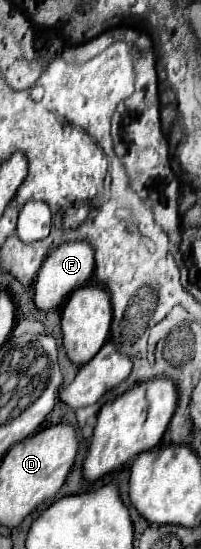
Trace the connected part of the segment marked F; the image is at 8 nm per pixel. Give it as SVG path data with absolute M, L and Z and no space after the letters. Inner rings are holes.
M76 240L76 242L64 242L58 248L54 248L48 258L44 260L36 280L34 280L34 302L40 310L56 310L60 308L68 294L84 284L90 282L94 274L94 248L86 240Z

